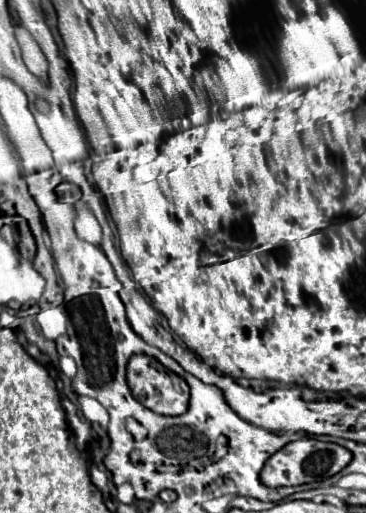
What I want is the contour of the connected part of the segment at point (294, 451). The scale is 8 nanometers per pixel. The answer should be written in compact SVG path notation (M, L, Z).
M312 438L296 440L286 444L282 450L278 450L274 456L270 456L260 472L260 480L268 488L280 488L280 486L300 486L310 482L322 482L340 472L346 462L350 462L350 452L338 444L332 442L320 442Z

